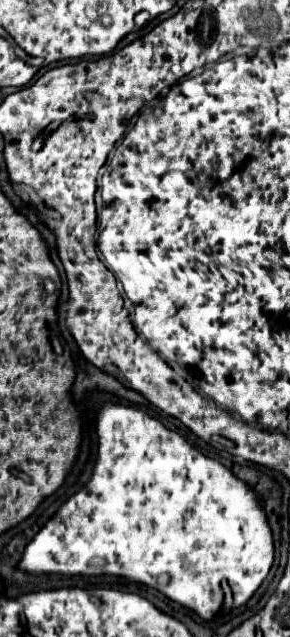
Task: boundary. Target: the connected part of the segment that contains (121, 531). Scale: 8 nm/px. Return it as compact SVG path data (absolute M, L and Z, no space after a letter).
M104 404L98 410L98 418L96 418L96 430L100 436L100 452L98 452L98 460L94 466L94 476L90 480L88 486L84 486L76 496L72 496L64 508L58 512L58 516L46 524L36 536L34 540L26 546L26 552L22 556L20 562L20 570L24 572L32 572L32 574L116 574L116 576L124 576L130 580L138 580L146 586L158 588L162 594L166 594L168 598L184 604L186 608L194 610L200 618L210 620L212 616L216 616L217 607L221 606L221 584L220 580L228 580L232 592L234 592L234 606L242 606L262 584L262 580L268 576L270 566L274 562L274 544L272 544L272 532L264 514L262 504L258 502L254 490L250 486L246 486L240 478L236 478L226 466L222 466L220 462L202 456L196 448L192 448L180 434L168 430L166 426L162 426L158 420L150 418L146 412L136 410L132 406L122 406L122 404Z

